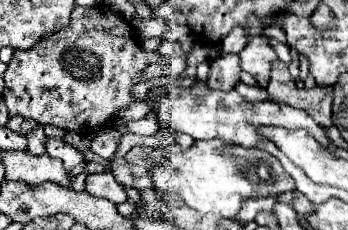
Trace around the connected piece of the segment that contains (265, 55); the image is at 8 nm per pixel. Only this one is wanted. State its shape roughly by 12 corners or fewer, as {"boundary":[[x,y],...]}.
{"boundary":[[252,36],[238,54],[240,66],[260,88],[278,60],[268,38]]}

